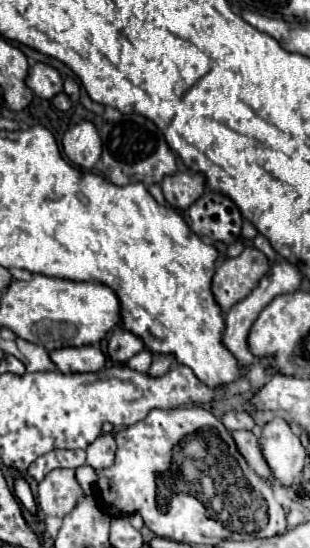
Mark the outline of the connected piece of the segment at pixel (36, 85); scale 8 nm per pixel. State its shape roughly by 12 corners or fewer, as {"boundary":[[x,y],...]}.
{"boundary":[[36,62],[26,78],[28,88],[50,100],[62,90],[60,72]]}

